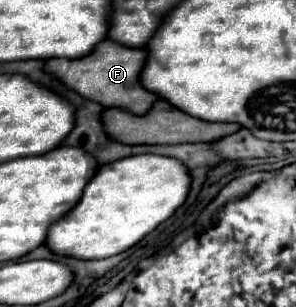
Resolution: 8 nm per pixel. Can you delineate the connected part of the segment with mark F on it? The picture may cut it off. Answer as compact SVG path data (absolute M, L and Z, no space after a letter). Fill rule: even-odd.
M111 39L101 41L93 53L81 59L49 59L45 69L57 75L69 89L75 89L85 99L97 101L103 107L123 107L135 115L145 115L153 103L159 99L155 93L147 91L141 85L141 69L147 59L147 49L121 47Z

